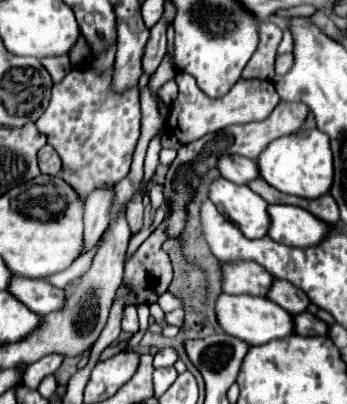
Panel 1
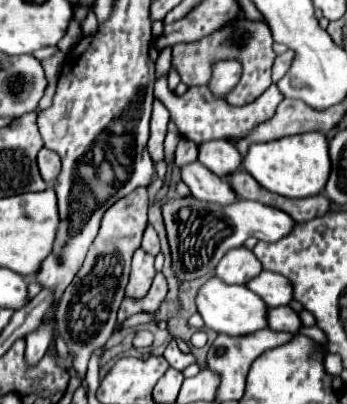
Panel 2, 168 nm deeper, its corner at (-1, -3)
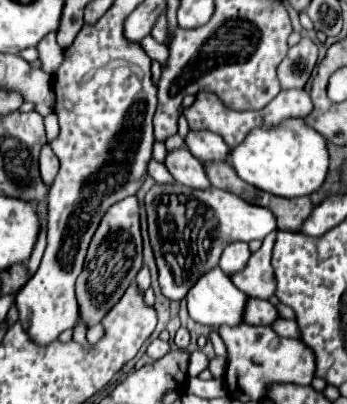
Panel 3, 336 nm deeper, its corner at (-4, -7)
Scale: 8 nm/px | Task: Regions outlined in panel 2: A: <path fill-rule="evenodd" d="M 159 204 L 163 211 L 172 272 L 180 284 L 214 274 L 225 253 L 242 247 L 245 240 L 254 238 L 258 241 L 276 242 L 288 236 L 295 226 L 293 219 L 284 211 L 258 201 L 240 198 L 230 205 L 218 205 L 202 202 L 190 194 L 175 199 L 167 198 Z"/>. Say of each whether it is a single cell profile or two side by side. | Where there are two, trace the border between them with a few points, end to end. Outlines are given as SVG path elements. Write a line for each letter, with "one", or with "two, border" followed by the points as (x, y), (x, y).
A: one

